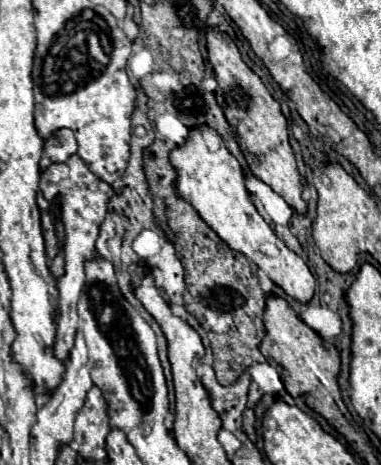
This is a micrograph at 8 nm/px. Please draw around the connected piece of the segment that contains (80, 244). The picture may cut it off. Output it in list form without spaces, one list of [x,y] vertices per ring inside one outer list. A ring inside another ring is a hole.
[[[79,155],[69,157],[65,163],[51,163],[43,173],[41,173],[41,183],[39,189],[43,191],[47,201],[53,201],[53,197],[61,195],[61,219],[65,225],[65,275],[57,279],[57,289],[59,289],[59,305],[57,305],[57,335],[55,335],[55,345],[53,345],[53,355],[67,363],[69,361],[69,351],[73,349],[75,335],[77,335],[77,301],[85,283],[85,271],[83,263],[89,257],[95,257],[95,241],[99,235],[99,225],[105,219],[107,213],[107,203],[113,197],[113,187],[95,177],[89,167],[81,161]]]

